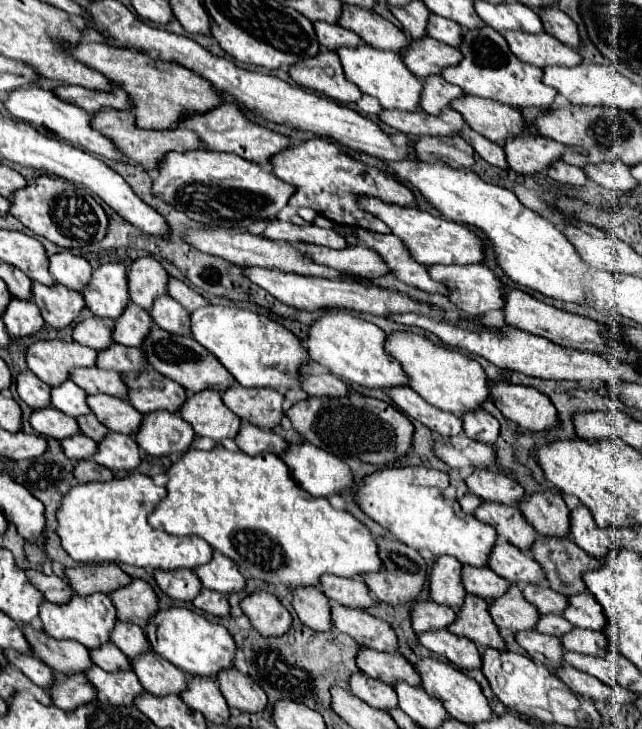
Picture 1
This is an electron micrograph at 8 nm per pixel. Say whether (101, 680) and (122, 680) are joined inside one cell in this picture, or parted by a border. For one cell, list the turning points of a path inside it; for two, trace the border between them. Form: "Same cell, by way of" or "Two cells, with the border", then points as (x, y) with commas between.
Same cell, by way of (101, 686), (107, 684), (117, 677)

